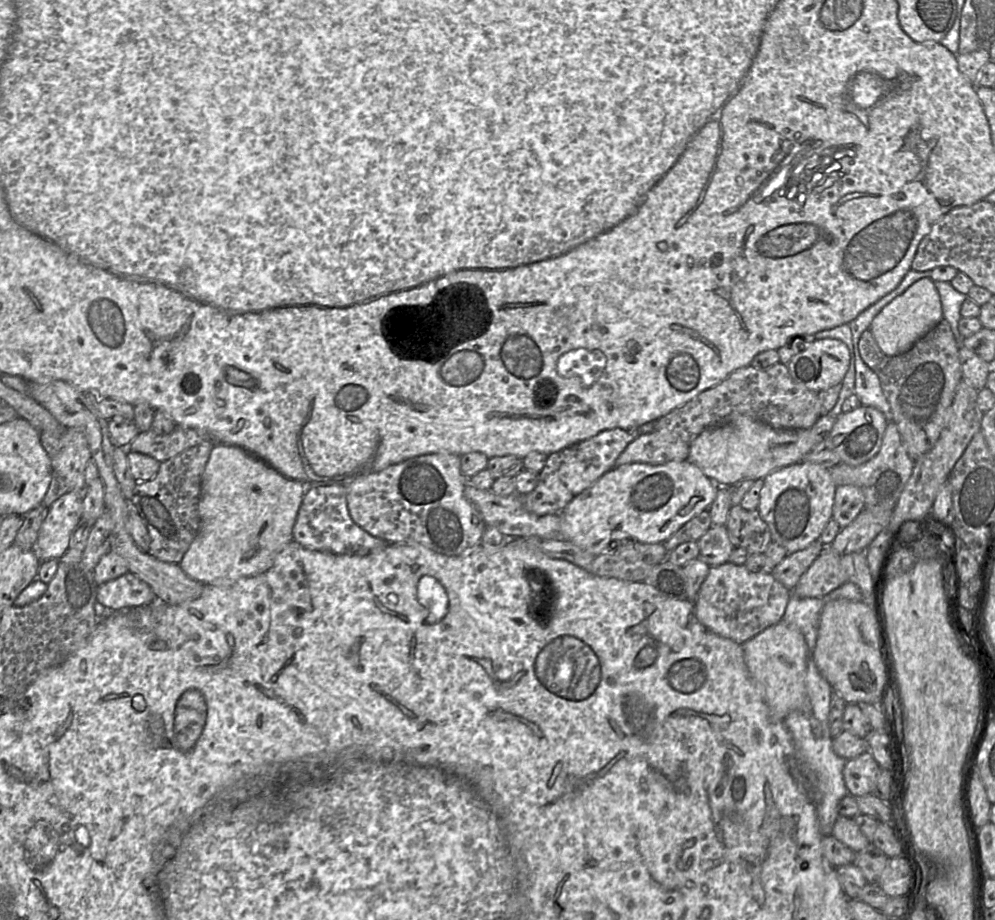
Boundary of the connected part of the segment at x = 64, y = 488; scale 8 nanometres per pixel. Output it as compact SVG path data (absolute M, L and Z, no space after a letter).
M65 428L61 435L43 431L40 440L51 461L51 482L42 501L49 508L65 493L86 489L85 468L91 451L85 434Z

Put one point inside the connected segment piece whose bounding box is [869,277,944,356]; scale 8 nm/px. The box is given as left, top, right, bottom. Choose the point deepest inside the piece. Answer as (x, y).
(901, 323)

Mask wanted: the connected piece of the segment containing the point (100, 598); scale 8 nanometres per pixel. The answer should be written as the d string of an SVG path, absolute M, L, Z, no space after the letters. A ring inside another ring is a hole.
M131 572L97 586L97 601L109 611L149 605L155 599L152 588Z

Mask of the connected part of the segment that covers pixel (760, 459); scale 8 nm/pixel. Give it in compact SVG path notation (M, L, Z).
M740 415L731 419L725 424L704 430L690 445L690 451L687 460L700 468L700 470L717 486L731 486L741 480L756 481L759 479L765 479L765 477L777 469L803 461L808 453L821 446L823 439L824 437L815 435L810 429L774 429L748 416Z

